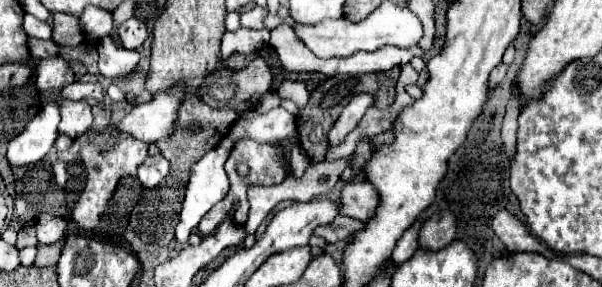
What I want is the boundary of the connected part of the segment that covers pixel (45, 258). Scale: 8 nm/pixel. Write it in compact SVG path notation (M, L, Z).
M59 240L59 242L55 242L55 244L49 244L49 246L41 246L41 244L39 244L39 252L37 252L37 258L35 258L35 266L37 266L37 268L57 266L61 250L63 250L63 240Z

